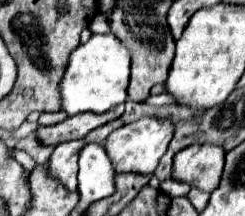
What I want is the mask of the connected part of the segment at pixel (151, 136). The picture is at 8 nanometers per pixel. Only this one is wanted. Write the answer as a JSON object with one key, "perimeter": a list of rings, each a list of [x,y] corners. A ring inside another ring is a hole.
{"perimeter":[[[139,118],[131,124],[125,124],[117,130],[113,130],[105,140],[105,150],[115,166],[115,172],[135,172],[135,174],[153,174],[161,156],[167,150],[167,144],[171,142],[173,128],[169,120],[159,118]]]}

